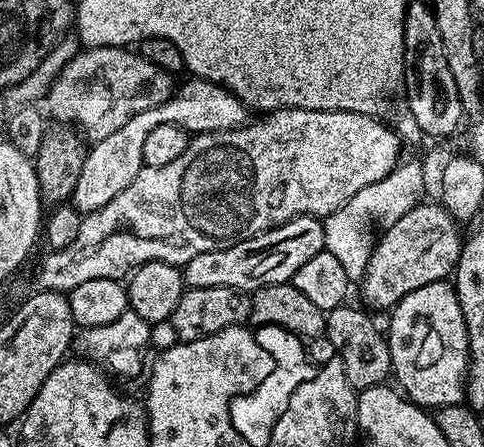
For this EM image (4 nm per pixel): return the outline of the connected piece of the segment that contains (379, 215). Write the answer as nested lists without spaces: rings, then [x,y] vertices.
[[[413,157],[400,160],[394,171],[385,179],[361,188],[341,208],[322,218],[324,252],[336,256],[338,263],[345,270],[345,275],[353,283],[360,282],[374,249],[373,239],[363,232],[363,227],[368,225],[369,219],[391,224],[401,219],[402,215],[407,215],[413,207],[422,204],[425,200],[425,175],[420,163]]]

